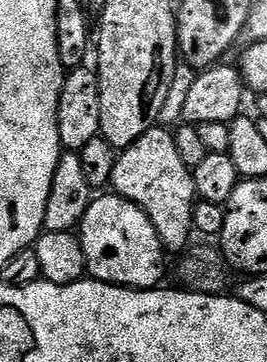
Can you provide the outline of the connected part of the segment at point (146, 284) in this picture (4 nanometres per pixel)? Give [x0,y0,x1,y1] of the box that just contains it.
[80,194,168,290]

